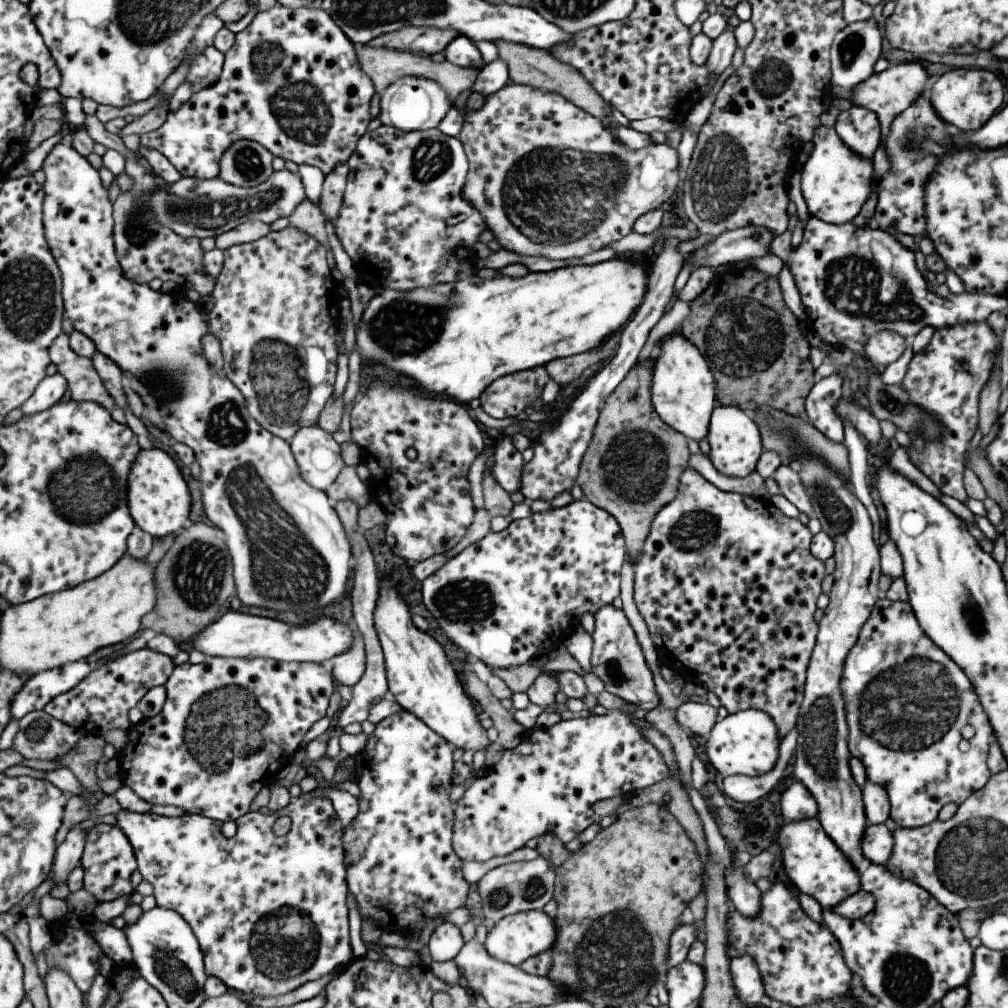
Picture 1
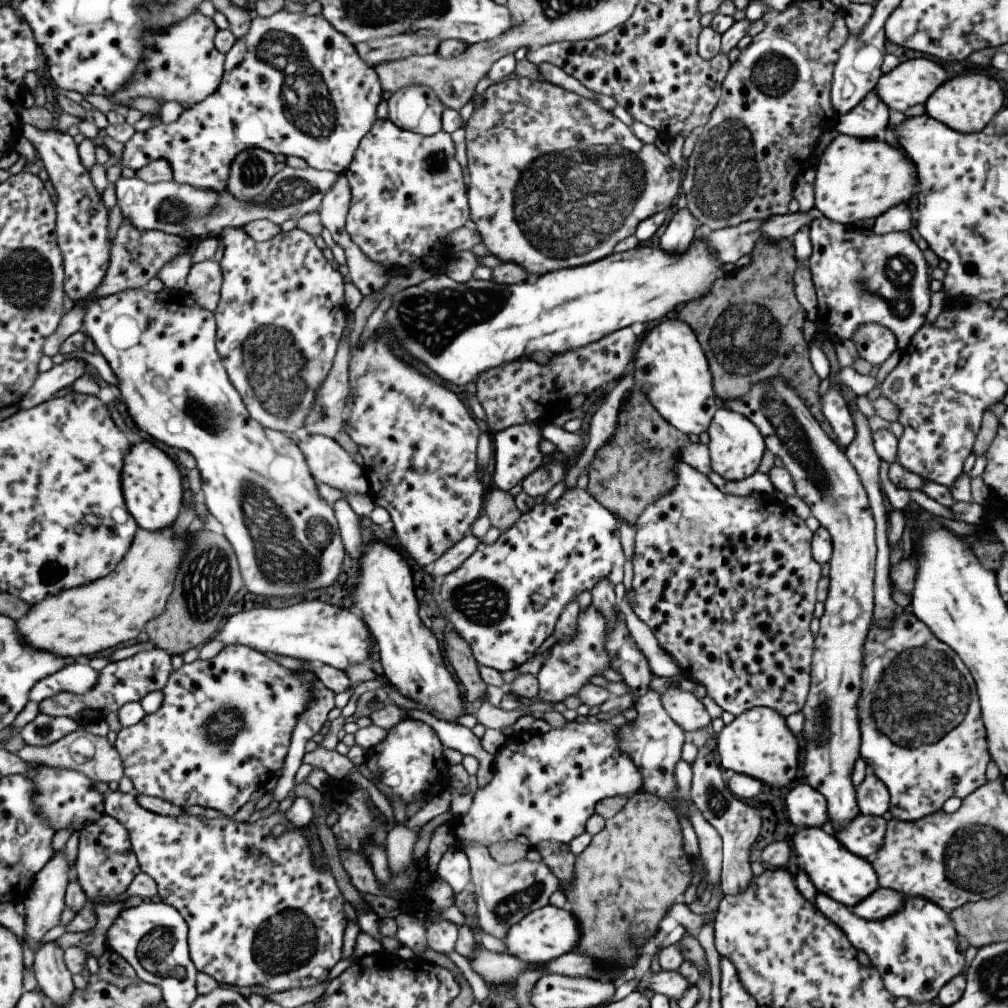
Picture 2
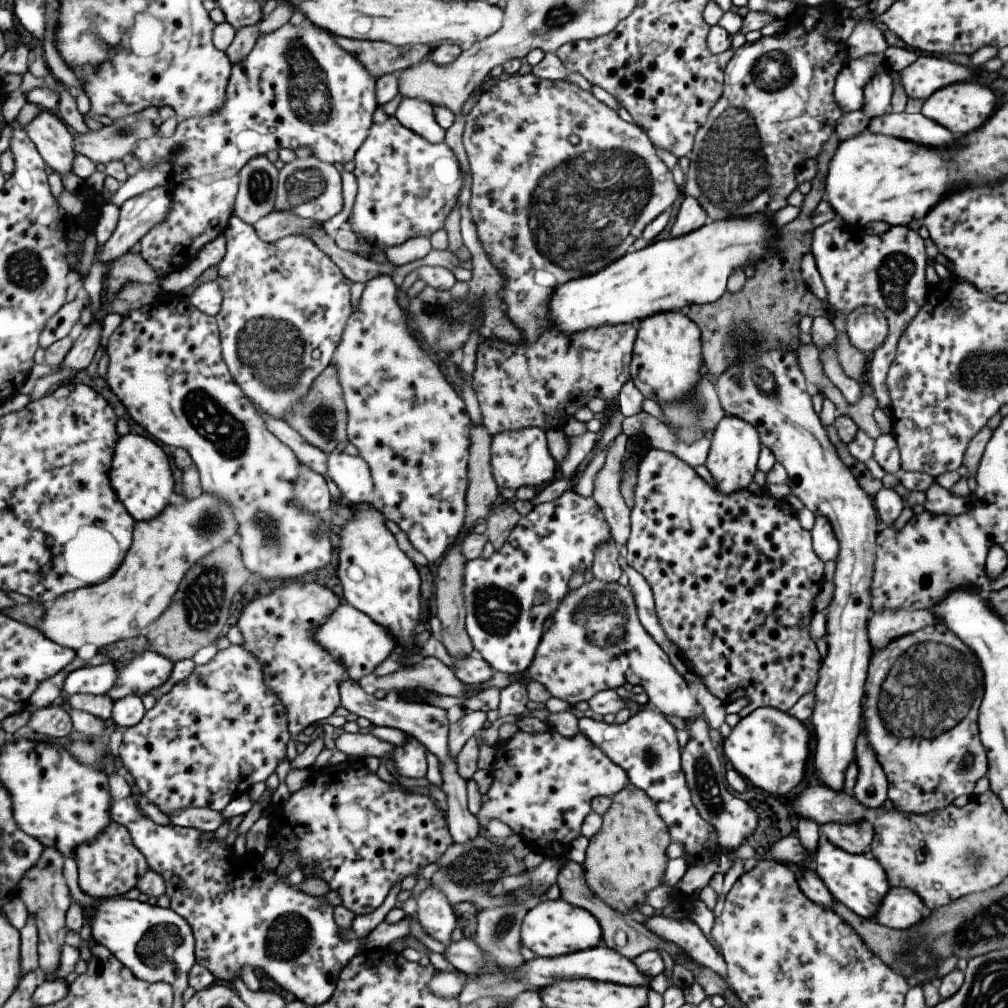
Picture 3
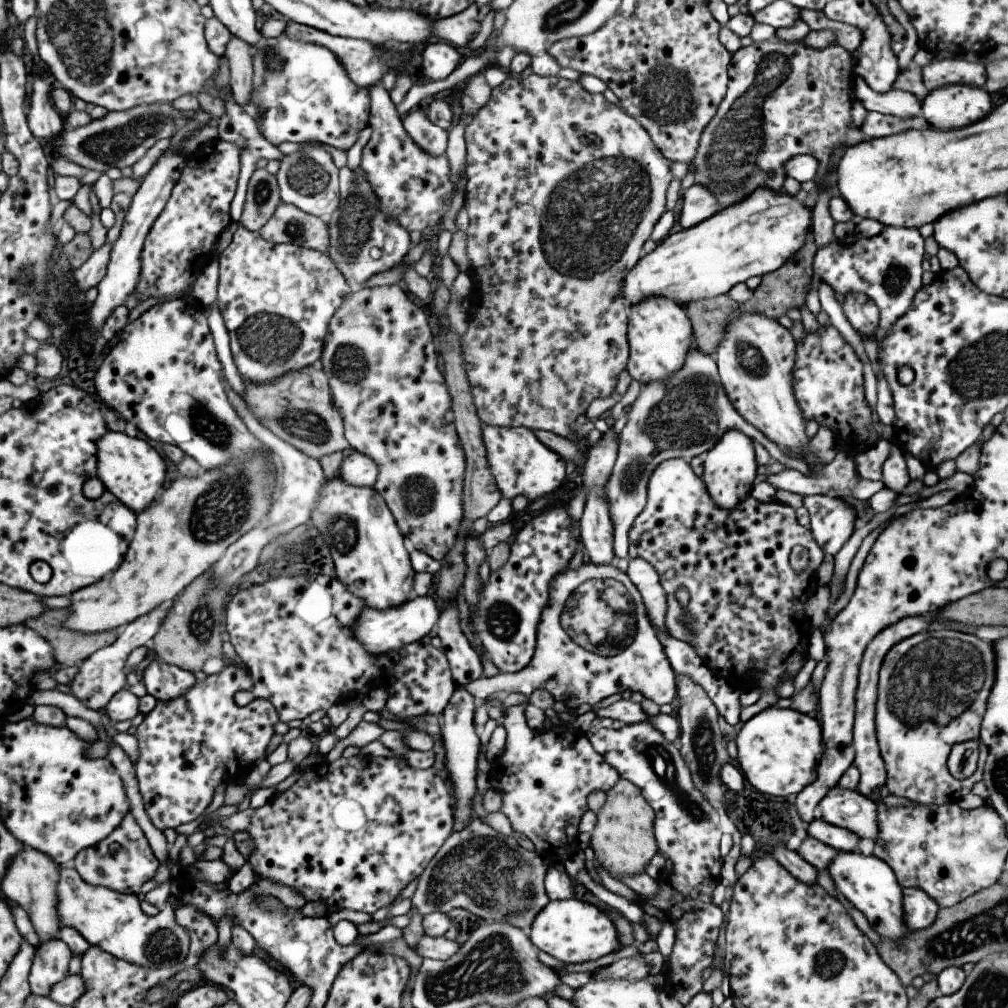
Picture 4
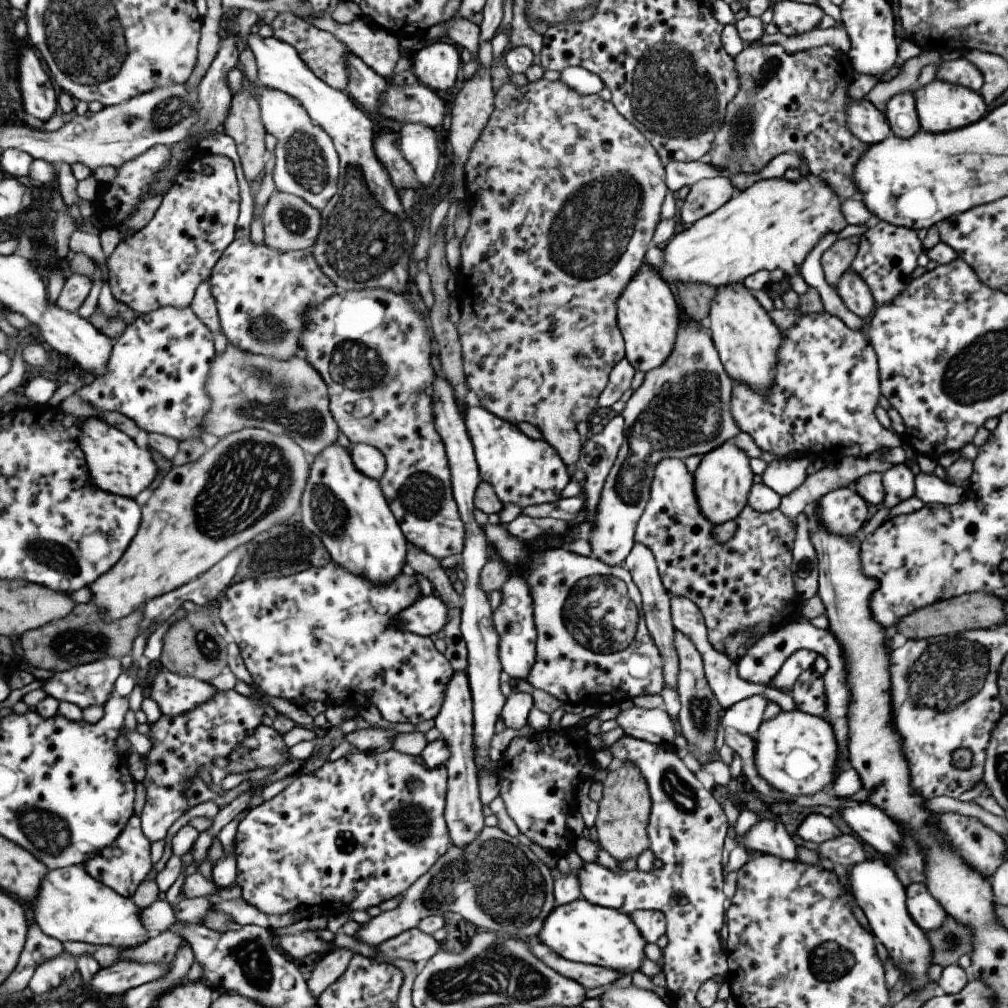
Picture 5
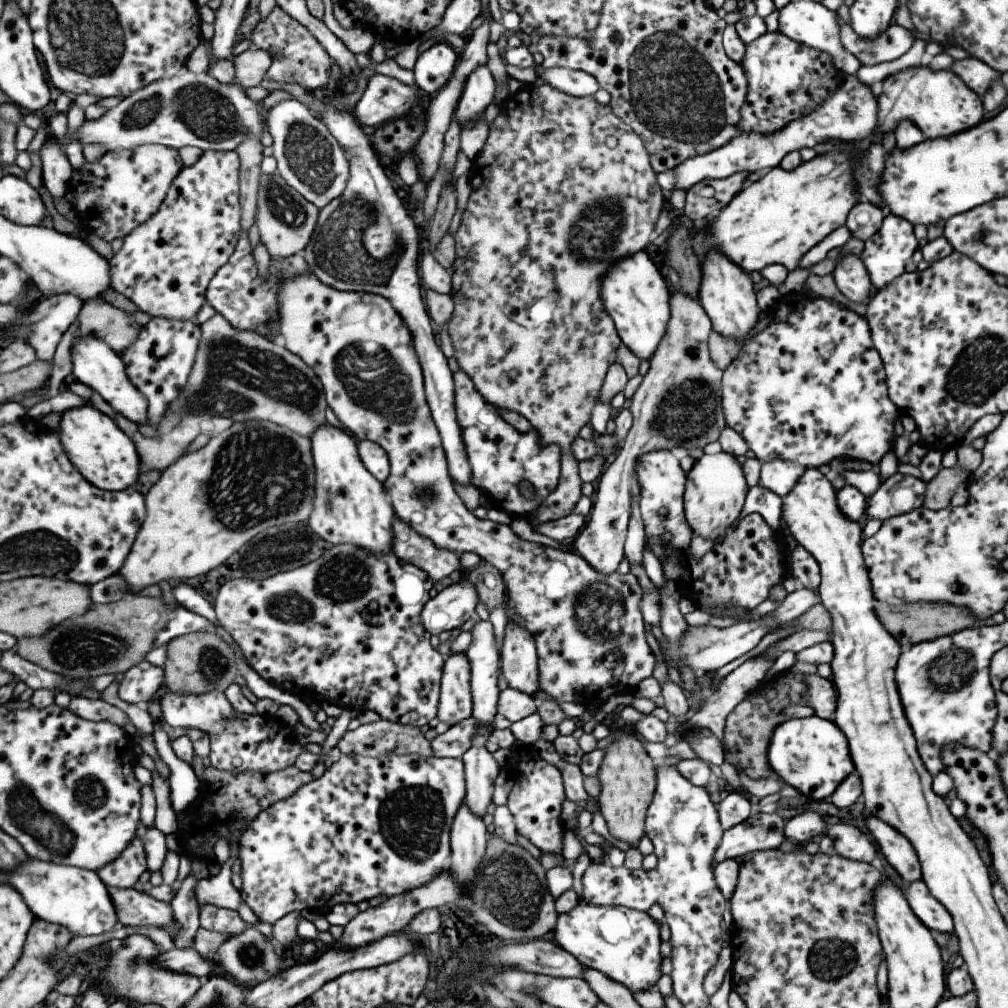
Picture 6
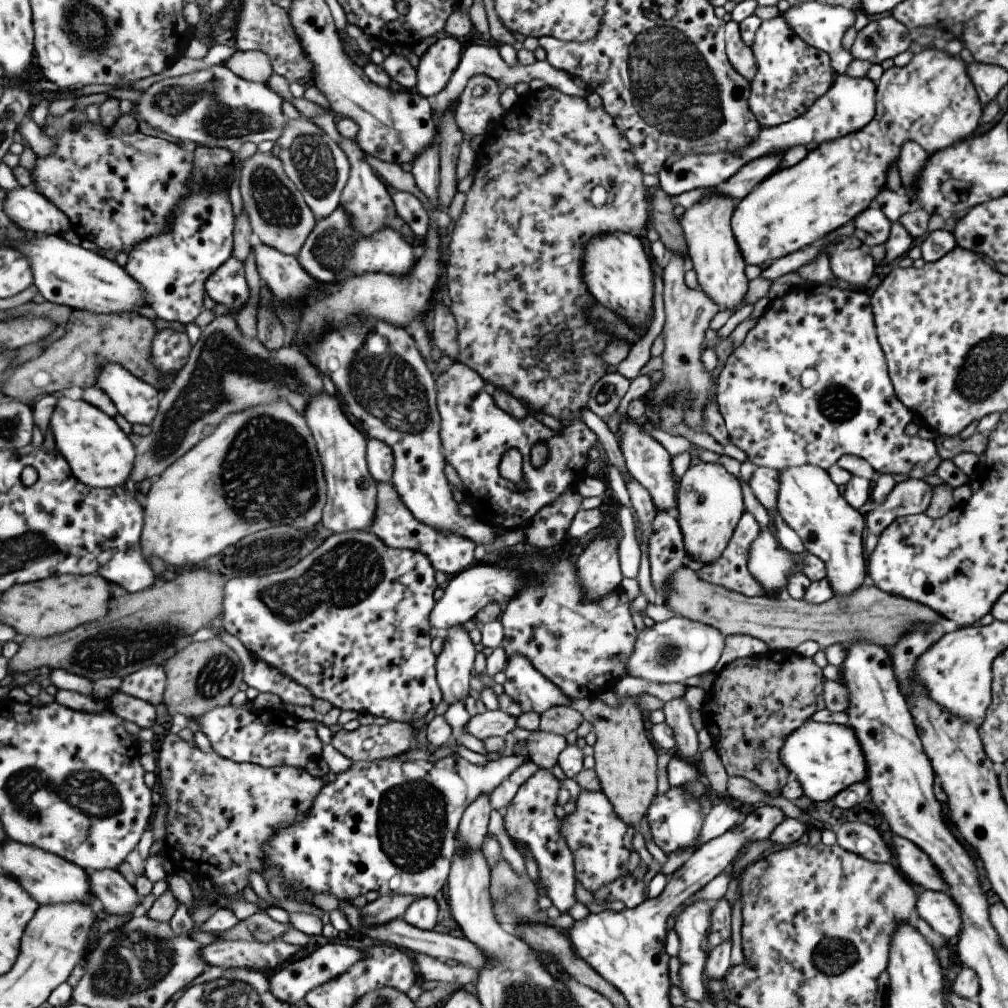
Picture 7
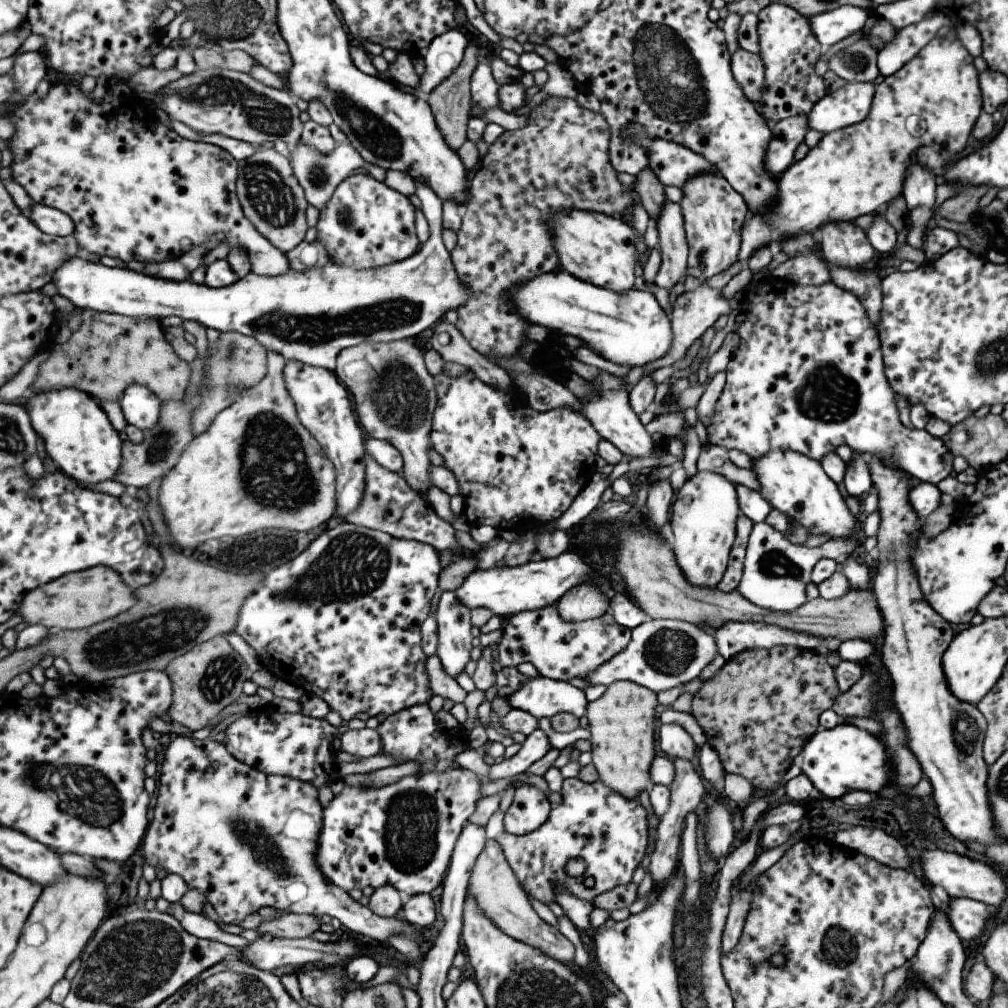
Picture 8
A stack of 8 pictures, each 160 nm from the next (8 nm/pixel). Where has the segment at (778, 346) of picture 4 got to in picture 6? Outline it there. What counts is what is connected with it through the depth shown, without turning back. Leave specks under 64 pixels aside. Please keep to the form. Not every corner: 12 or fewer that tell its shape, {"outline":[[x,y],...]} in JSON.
{"outline":[[701,259],[698,303],[719,336],[745,342],[758,320],[749,274]]}

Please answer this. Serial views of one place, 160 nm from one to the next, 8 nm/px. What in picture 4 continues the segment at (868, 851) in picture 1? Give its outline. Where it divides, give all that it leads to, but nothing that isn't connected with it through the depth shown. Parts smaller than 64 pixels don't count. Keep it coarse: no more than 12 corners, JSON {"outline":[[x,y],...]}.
{"outline":[[811,820],[806,834],[832,849],[851,852],[859,839],[849,829]]}

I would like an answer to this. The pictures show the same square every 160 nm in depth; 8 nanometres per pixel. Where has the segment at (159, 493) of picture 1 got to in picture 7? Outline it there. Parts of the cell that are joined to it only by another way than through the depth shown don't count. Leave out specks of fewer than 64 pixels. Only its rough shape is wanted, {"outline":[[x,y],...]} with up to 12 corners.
{"outline":[[83,399],[56,400],[55,450],[83,484],[127,481],[135,449]]}

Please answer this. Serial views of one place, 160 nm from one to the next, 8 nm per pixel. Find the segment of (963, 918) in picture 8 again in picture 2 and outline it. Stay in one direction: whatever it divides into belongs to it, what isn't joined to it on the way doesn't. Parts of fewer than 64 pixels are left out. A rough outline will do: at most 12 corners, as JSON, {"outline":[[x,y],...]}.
{"outline":[[877,887],[853,905],[855,916],[880,921],[895,914],[904,896]]}

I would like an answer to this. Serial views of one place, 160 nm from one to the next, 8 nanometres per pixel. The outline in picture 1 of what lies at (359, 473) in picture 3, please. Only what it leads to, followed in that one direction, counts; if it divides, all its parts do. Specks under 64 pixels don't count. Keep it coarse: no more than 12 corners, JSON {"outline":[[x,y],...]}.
{"outline":[[313,425],[288,442],[300,477],[324,491],[345,466]]}

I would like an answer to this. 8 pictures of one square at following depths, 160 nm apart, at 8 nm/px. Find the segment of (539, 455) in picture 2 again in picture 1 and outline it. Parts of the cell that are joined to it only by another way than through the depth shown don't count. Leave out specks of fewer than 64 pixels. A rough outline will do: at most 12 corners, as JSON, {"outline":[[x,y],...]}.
{"outline":[[509,436],[492,450],[490,474],[510,495],[518,490],[521,453]]}

